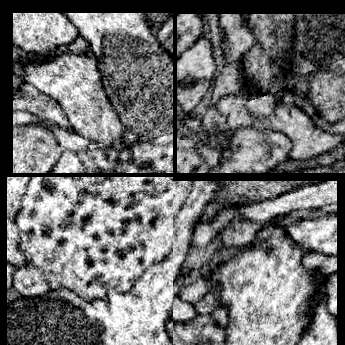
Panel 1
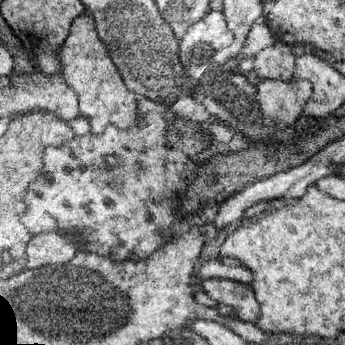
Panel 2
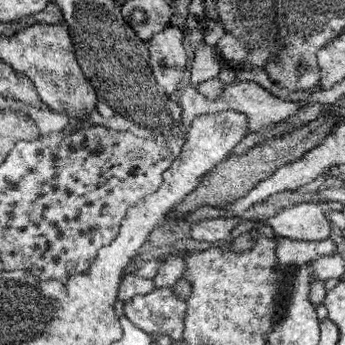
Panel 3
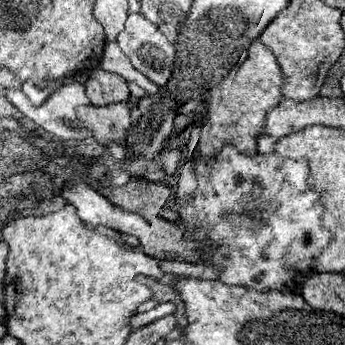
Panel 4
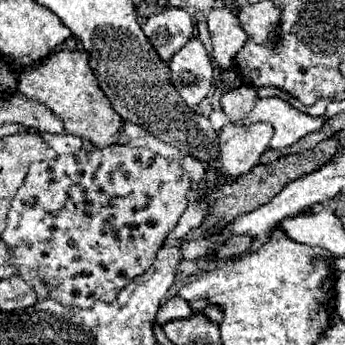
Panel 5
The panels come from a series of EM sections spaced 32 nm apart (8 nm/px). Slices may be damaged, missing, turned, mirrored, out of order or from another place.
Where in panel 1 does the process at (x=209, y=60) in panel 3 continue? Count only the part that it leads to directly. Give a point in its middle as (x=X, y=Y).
(x=231, y=80)

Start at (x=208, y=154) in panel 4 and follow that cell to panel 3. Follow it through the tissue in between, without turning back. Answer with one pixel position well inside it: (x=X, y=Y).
(x=48, y=56)

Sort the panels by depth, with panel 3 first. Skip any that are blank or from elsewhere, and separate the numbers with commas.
3, 1, 5, 2, 4

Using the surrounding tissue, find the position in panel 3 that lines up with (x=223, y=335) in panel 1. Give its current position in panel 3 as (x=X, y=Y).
(x=179, y=311)

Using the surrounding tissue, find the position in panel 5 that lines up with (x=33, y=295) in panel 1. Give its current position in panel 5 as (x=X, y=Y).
(x=16, y=309)

